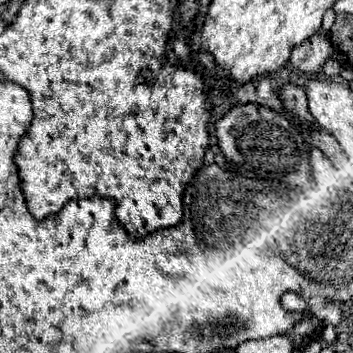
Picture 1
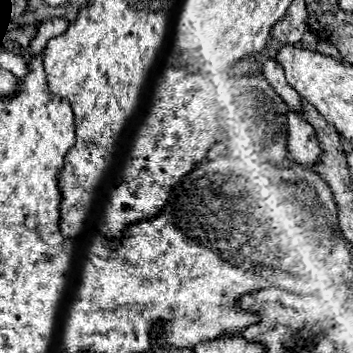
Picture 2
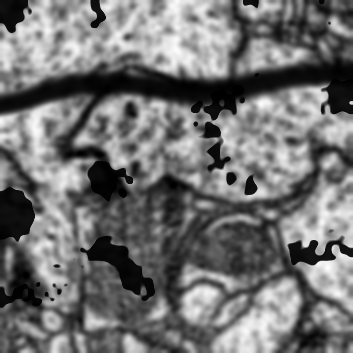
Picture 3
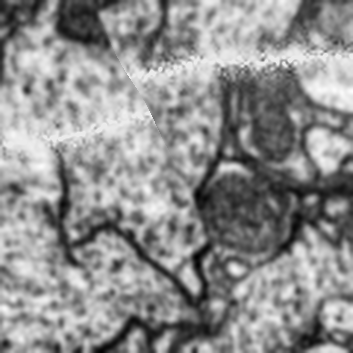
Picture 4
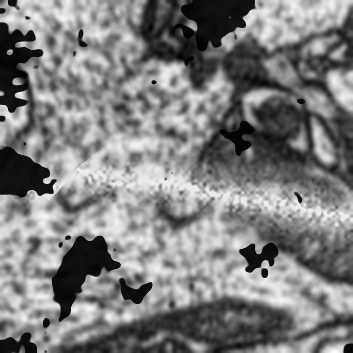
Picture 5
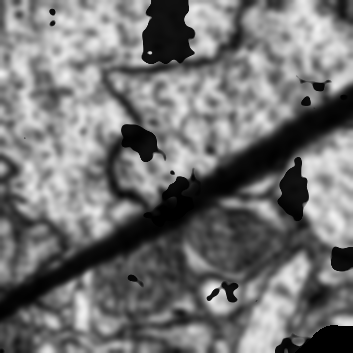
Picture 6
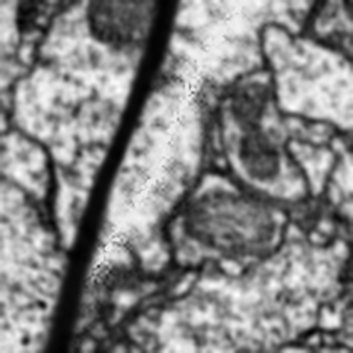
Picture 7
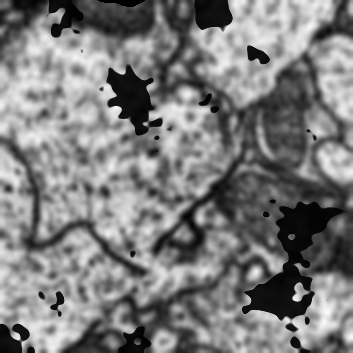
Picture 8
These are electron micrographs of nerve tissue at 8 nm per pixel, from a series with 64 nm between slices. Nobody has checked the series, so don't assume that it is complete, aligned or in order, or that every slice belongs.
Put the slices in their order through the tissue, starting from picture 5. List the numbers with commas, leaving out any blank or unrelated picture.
5, 1, 2, 6, 3, 8, 4, 7

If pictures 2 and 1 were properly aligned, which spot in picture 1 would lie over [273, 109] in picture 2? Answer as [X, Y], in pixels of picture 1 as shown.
[294, 142]

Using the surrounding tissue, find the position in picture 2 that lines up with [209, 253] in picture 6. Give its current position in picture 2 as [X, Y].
[266, 138]

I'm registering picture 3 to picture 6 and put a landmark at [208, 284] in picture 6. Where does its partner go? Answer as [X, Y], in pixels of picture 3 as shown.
[198, 288]

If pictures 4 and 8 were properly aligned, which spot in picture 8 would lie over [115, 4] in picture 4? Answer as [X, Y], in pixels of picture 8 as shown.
[142, 38]

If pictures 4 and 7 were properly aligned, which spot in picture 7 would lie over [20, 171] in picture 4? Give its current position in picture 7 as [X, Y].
[10, 169]

